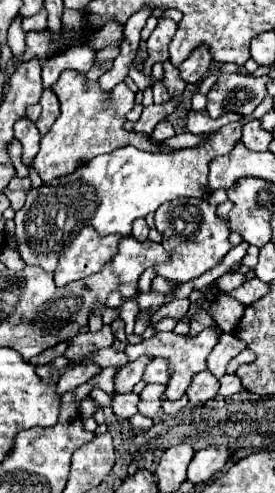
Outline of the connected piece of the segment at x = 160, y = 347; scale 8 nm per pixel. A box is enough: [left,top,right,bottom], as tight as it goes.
[126,326,222,400]

